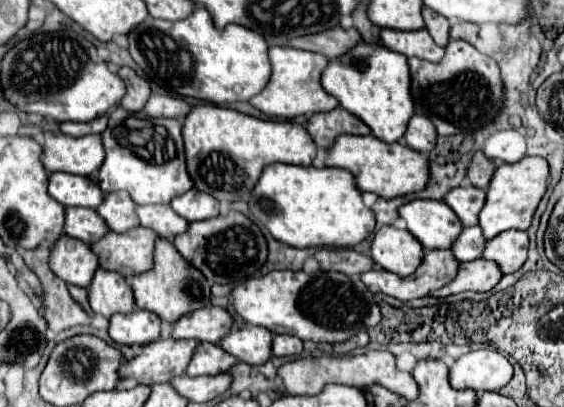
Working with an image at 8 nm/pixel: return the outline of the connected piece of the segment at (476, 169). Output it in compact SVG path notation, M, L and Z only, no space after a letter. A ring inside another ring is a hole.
M476 151L474 159L470 163L470 169L468 169L468 179L474 187L486 189L492 175L494 175L494 171L496 171L496 165L482 151Z

